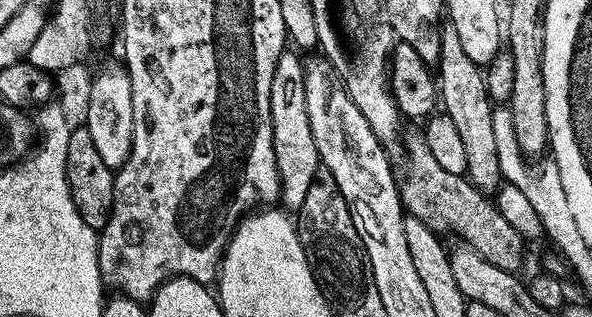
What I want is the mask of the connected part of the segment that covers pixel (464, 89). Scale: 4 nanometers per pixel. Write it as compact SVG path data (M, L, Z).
M453 30L443 36L443 54L440 70L443 74L441 94L445 114L452 118L453 124L464 143L465 156L468 159L468 179L479 192L494 195L502 185L499 156L495 143L493 113L494 105L487 90L486 77L482 69L465 54L462 42Z

